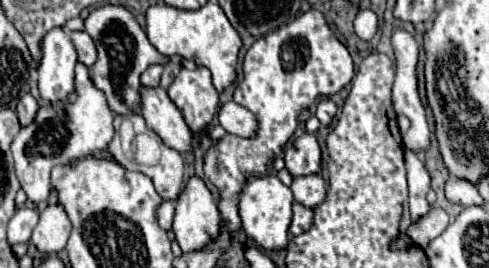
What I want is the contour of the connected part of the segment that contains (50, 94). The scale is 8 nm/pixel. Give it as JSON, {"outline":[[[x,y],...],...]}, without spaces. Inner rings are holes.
{"outline":[[[53,28],[41,40],[41,60],[39,72],[39,92],[43,100],[57,102],[63,100],[73,90],[77,52],[65,28]]]}

